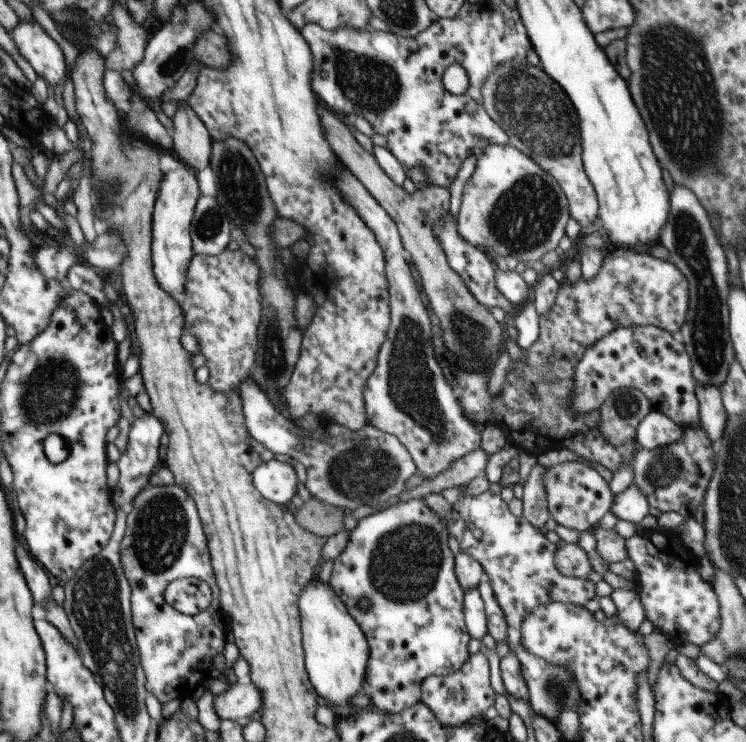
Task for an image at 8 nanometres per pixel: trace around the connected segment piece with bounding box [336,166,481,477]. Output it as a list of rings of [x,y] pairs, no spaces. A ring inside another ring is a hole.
[[[340,166],[336,174],[336,190],[346,202],[350,198],[350,204],[375,232],[385,252],[391,322],[388,338],[377,356],[376,368],[363,388],[367,424],[396,436],[411,454],[418,473],[434,477],[447,471],[461,456],[480,449],[481,430],[462,410],[461,402],[434,360],[430,316],[422,304],[424,297],[412,277],[412,268],[404,258],[405,248],[396,223],[346,166]]]

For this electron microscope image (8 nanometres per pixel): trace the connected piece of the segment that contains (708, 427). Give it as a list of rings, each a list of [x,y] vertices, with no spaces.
[[[697,382],[695,393],[699,402],[699,424],[713,444],[723,435],[728,414],[721,399],[721,390],[716,385]]]

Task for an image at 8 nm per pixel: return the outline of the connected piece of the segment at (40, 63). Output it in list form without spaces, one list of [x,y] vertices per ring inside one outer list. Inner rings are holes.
[[[19,19],[18,24],[7,32],[14,40],[22,58],[31,64],[38,77],[46,80],[52,90],[66,76],[66,60],[56,44],[56,40],[48,35],[35,20]]]

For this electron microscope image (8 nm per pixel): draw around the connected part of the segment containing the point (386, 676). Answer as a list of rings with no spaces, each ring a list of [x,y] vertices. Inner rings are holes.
[[[421,498],[389,503],[381,512],[373,513],[358,521],[357,526],[350,533],[350,540],[345,551],[335,558],[329,585],[337,592],[340,600],[345,604],[350,616],[360,625],[366,635],[370,656],[366,667],[365,682],[362,691],[371,699],[371,707],[388,714],[400,714],[403,710],[414,706],[421,700],[421,684],[425,678],[432,675],[449,675],[460,670],[468,660],[468,642],[471,639],[465,623],[463,602],[465,592],[461,588],[455,573],[455,556],[449,547],[449,530],[445,520],[440,518]],[[366,599],[369,607],[359,609],[359,601]]]

